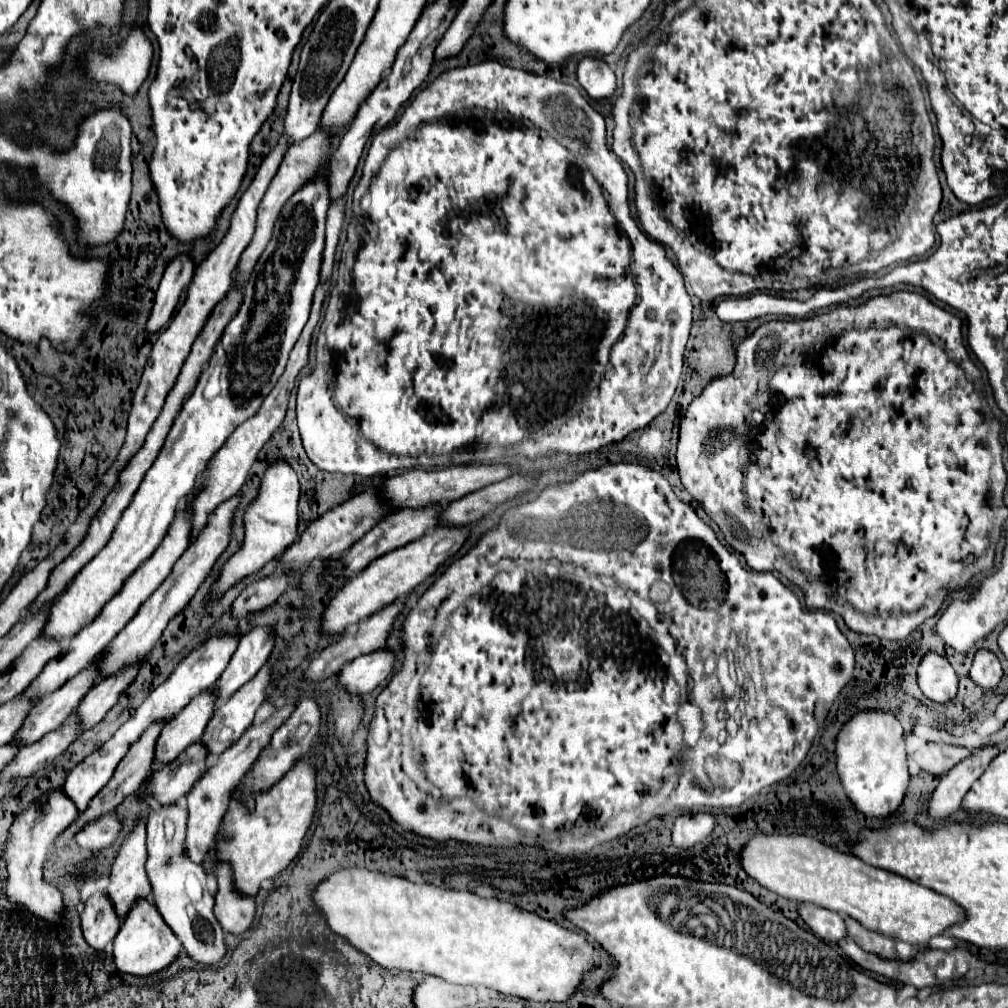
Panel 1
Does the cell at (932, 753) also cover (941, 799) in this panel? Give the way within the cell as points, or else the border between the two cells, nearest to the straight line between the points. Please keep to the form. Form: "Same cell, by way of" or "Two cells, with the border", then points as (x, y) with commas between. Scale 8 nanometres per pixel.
Two cells, with the border (941, 777), (945, 776), (950, 771), (950, 768), (956, 766), (958, 762), (965, 760), (970, 755), (970, 752)

